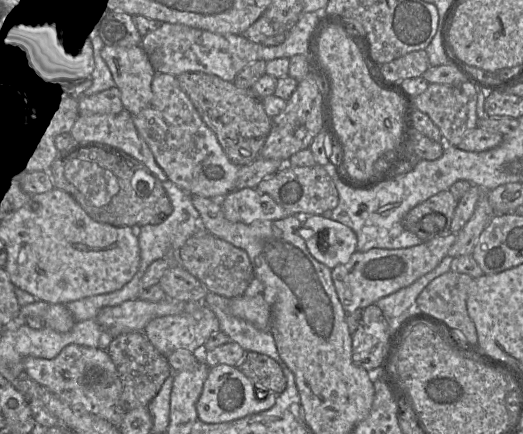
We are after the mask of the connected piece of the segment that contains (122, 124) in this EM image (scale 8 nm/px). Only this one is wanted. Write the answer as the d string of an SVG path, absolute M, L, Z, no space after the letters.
M123 109L118 114L80 112L71 129L71 133L77 143L99 142L118 148L145 164L161 182L168 179L165 172L157 164L149 146L139 134L134 124L132 114L126 109Z

